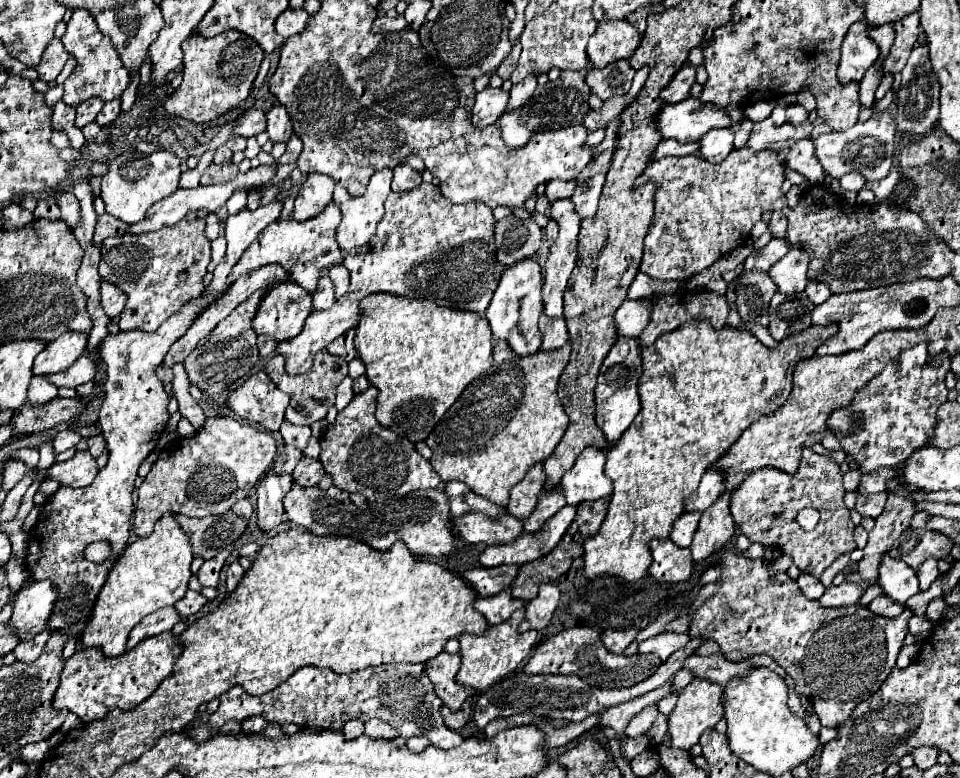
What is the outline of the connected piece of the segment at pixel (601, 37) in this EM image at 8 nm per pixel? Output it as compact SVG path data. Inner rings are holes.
M626 20L600 22L594 36L588 40L588 58L594 68L630 58L640 44L640 32Z

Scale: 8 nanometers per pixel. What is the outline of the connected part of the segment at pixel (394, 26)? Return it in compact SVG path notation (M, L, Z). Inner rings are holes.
M378 16L374 20L372 32L400 32L404 30L408 24L404 20L404 16L396 16L396 18L388 18L388 16Z

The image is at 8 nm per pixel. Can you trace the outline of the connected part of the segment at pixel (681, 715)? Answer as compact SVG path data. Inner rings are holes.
M696 678L692 684L688 684L684 690L680 690L678 704L668 720L668 734L672 736L674 748L690 750L694 744L698 744L704 730L716 726L716 722L724 716L722 696L724 696L724 688L720 684L704 680L704 678Z

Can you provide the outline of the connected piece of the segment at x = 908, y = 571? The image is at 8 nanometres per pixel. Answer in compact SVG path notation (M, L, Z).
M884 554L878 568L878 584L884 588L886 596L898 604L906 604L908 598L920 592L916 572L902 560L894 560L888 554Z

